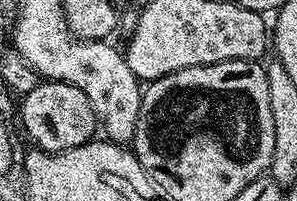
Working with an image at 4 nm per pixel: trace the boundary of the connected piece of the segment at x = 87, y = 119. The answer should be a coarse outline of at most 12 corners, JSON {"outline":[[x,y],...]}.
{"outline":[[40,80],[20,122],[37,147],[93,141],[98,123],[82,88]]}

